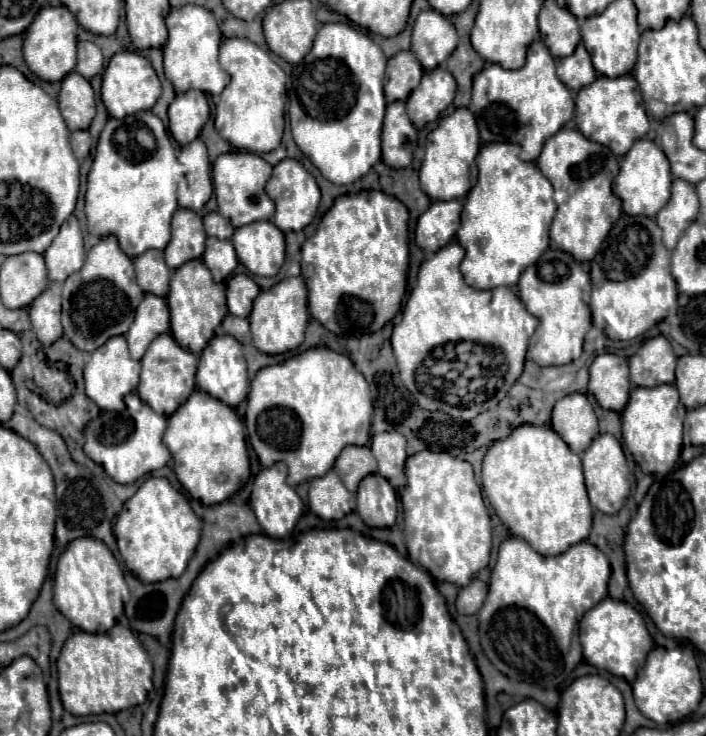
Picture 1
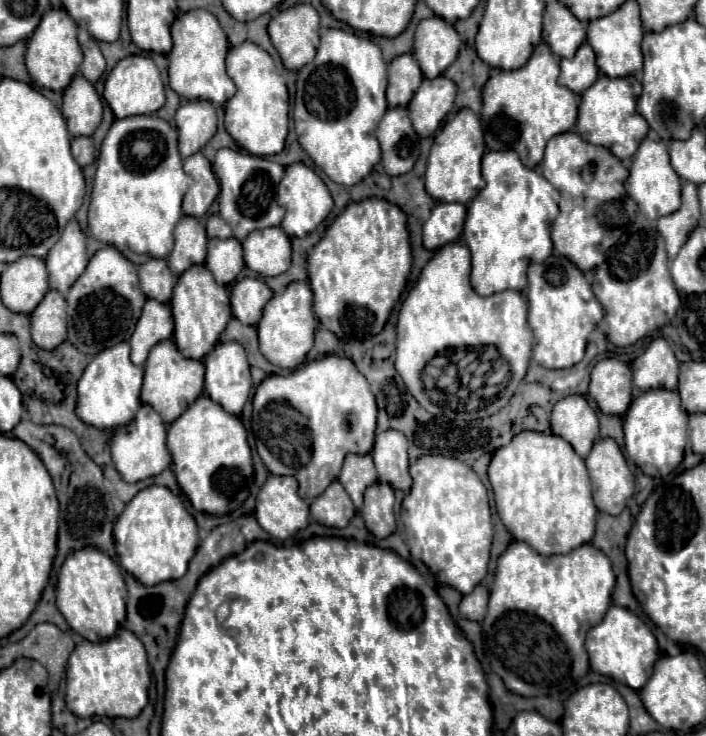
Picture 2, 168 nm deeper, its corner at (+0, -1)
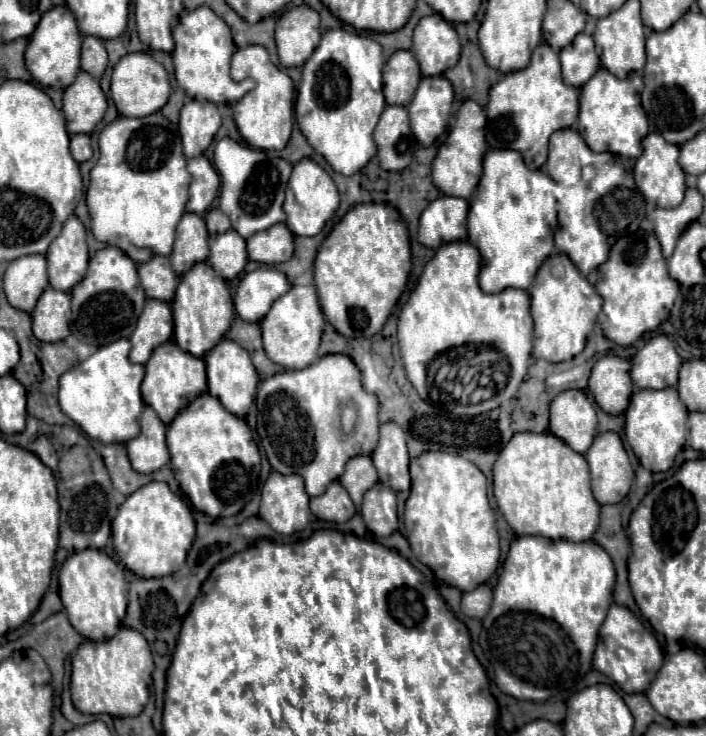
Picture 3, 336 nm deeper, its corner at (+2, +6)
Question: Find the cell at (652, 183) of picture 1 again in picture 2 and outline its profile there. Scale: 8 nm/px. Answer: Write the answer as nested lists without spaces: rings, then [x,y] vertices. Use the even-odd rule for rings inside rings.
[[[649,138],[641,142],[637,154],[633,156],[625,190],[639,204],[639,212],[643,212],[651,220],[673,214],[681,206],[681,178],[671,168],[669,148],[665,142],[655,142]]]

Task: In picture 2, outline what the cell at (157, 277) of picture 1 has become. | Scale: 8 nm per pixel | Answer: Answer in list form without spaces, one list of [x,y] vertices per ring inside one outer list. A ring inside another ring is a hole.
[[[151,258],[149,262],[139,266],[139,282],[141,282],[141,290],[147,294],[147,298],[167,304],[171,300],[177,278],[171,274],[167,260]]]

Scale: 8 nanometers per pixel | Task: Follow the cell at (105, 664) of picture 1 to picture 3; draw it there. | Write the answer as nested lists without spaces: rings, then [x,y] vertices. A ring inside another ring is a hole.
[[[121,627],[119,633],[107,641],[83,641],[71,659],[71,699],[73,699],[73,705],[81,713],[89,713],[89,715],[109,713],[113,717],[135,717],[143,711],[143,707],[149,699],[151,671],[153,671],[151,649],[139,631],[133,631],[129,627]]]

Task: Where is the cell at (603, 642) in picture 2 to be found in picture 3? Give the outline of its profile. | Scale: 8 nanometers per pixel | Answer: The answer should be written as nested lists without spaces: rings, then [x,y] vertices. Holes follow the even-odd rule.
[[[613,603],[599,629],[599,639],[593,655],[593,669],[605,673],[625,693],[643,693],[645,687],[649,687],[649,683],[653,681],[653,675],[657,675],[661,663],[663,651],[653,633],[647,631],[645,625],[627,607]]]

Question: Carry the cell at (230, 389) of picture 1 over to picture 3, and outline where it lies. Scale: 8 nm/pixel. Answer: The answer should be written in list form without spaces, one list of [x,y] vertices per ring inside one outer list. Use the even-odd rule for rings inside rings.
[[[223,339],[219,341],[211,351],[205,353],[205,365],[207,365],[207,385],[209,385],[209,393],[217,399],[221,399],[223,407],[227,411],[233,411],[233,415],[237,417],[245,417],[255,391],[257,391],[257,371],[249,359],[249,353],[235,341]]]

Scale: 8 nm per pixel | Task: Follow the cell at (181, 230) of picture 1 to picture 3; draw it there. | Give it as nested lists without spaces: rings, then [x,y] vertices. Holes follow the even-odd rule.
[[[185,213],[177,225],[175,231],[175,245],[173,245],[173,253],[171,253],[171,263],[173,263],[173,271],[177,271],[177,275],[183,275],[185,271],[189,271],[189,267],[193,267],[193,263],[205,261],[209,255],[209,247],[207,247],[207,227],[205,227],[205,219],[197,213]]]

